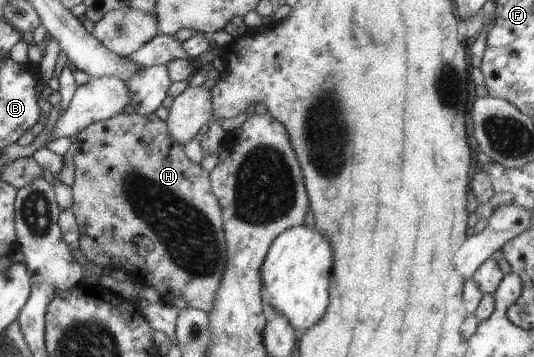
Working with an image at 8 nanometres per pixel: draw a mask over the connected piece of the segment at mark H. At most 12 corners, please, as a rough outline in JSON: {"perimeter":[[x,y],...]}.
{"perimeter":[[154,112],[76,134],[85,258],[208,313],[208,172]]}

